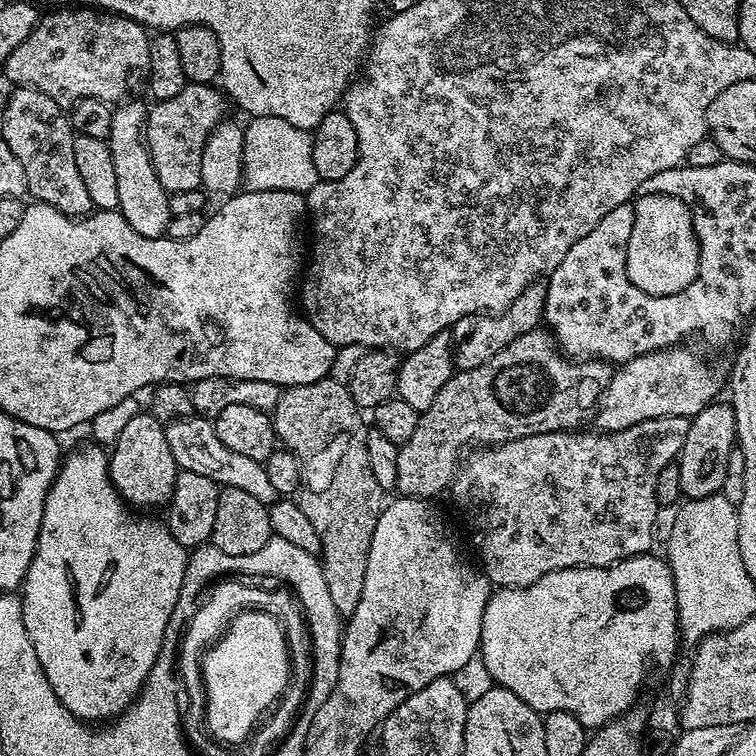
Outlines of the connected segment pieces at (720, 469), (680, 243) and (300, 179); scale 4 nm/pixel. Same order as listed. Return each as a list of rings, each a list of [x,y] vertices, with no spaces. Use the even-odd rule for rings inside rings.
[[[720,403],[707,404],[700,413],[691,417],[686,442],[678,457],[680,491],[690,500],[714,496],[723,489],[728,459],[736,448],[736,415],[731,403]]]
[[[648,198],[638,206],[638,216],[634,214],[632,206],[630,206],[630,234],[632,234],[632,242],[630,242],[630,278],[644,290],[654,292],[654,294],[668,294],[670,298],[680,298],[686,293],[692,281],[690,275],[690,260],[688,264],[688,244],[690,248],[690,236],[687,231],[682,229],[668,228],[665,232],[660,232],[660,208],[662,208],[661,198]]]
[[[258,116],[244,128],[242,180],[251,191],[286,190],[306,194],[318,182],[312,157],[312,132],[277,116]]]

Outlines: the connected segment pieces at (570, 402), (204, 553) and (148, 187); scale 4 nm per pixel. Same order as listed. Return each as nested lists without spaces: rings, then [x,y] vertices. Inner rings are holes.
[[[531,335],[514,338],[514,342],[510,342],[510,346],[502,346],[502,350],[498,350],[498,354],[490,358],[490,362],[482,362],[482,366],[477,368],[457,371],[446,382],[446,386],[438,390],[431,406],[420,413],[420,421],[412,437],[406,438],[406,442],[399,445],[395,491],[401,497],[435,498],[443,488],[445,491],[456,479],[456,459],[460,456],[460,447],[463,444],[472,444],[475,440],[480,446],[504,444],[507,440],[520,440],[524,436],[543,432],[576,430],[583,425],[580,424],[583,420],[593,419],[593,409],[597,407],[602,396],[602,381],[605,379],[603,370],[587,368],[584,365],[587,363],[580,362],[577,363],[580,364],[576,368],[577,377],[552,376],[552,368],[548,365],[547,358],[540,356],[536,360],[536,344],[532,339]]]
[[[275,535],[266,542],[266,546],[262,546],[262,550],[254,550],[254,554],[241,556],[226,554],[218,550],[218,546],[209,542],[189,551],[184,585],[180,591],[181,597],[200,595],[203,597],[209,585],[233,574],[240,578],[273,576],[276,580],[285,580],[289,584],[287,587],[294,593],[303,619],[306,621],[306,636],[310,641],[310,683],[306,689],[302,712],[305,712],[305,717],[311,718],[318,710],[318,706],[322,706],[322,702],[330,698],[336,685],[340,665],[342,617],[338,614],[333,599],[330,598],[330,589],[326,586],[323,567],[318,563],[315,555],[300,550],[298,546]]]
[[[131,100],[121,103],[113,111],[110,122],[107,142],[114,158],[114,191],[118,194],[118,210],[122,218],[126,218],[126,222],[130,222],[138,234],[146,238],[158,238],[167,233],[168,224],[172,221],[170,193],[164,189],[162,182],[158,182],[148,146],[144,143],[146,104],[140,100]]]

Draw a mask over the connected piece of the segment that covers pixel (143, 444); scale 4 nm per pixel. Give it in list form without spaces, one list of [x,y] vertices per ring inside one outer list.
[[[148,410],[130,417],[124,429],[117,434],[116,445],[110,448],[108,457],[108,476],[121,501],[140,510],[152,510],[148,508],[156,508],[159,504],[167,505],[172,499],[177,475],[174,454],[170,454],[170,442],[166,442],[165,425]]]

